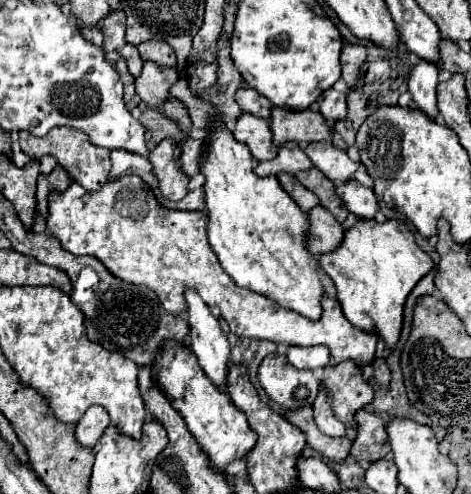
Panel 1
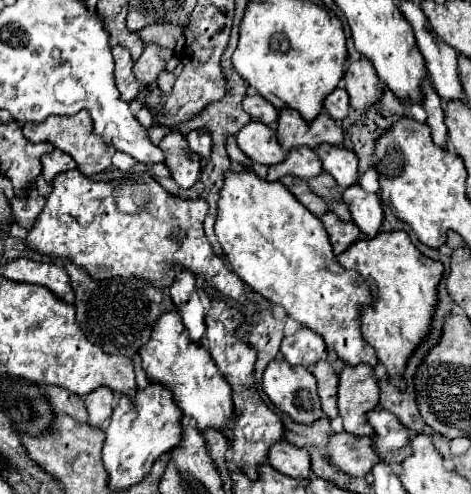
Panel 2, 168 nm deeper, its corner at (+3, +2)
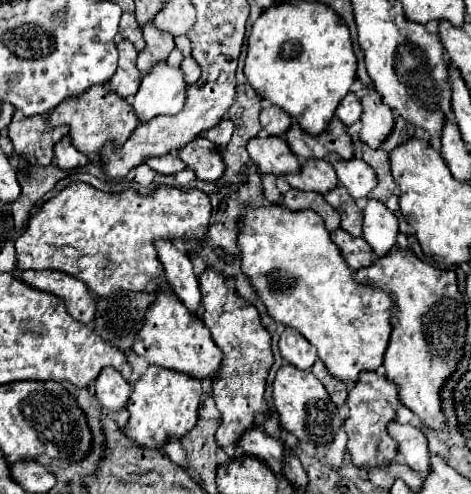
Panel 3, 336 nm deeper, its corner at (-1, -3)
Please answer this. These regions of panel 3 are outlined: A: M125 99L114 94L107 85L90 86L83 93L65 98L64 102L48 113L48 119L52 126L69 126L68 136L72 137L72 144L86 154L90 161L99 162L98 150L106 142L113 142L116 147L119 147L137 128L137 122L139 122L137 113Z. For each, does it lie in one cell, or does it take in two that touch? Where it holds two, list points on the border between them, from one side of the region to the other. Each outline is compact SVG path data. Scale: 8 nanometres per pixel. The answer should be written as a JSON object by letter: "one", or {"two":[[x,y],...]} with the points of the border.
{"A":"one"}

